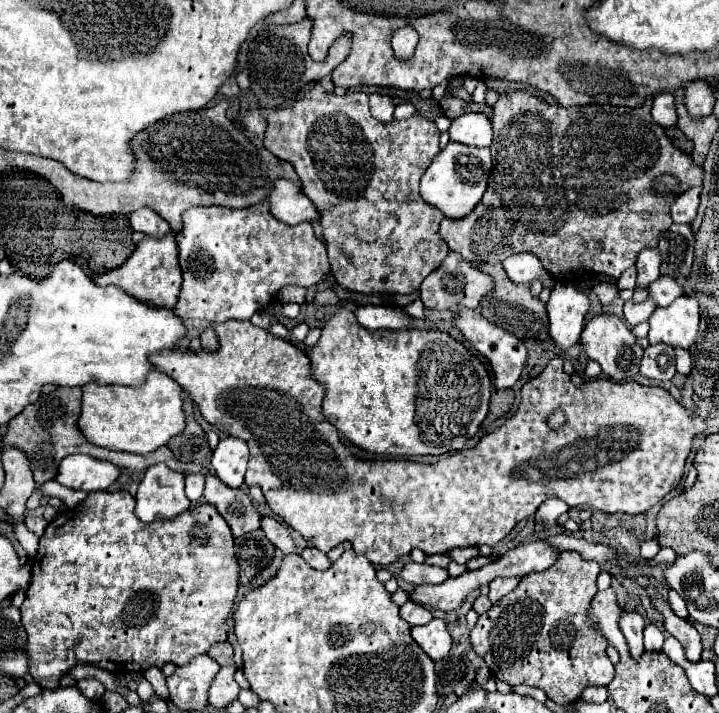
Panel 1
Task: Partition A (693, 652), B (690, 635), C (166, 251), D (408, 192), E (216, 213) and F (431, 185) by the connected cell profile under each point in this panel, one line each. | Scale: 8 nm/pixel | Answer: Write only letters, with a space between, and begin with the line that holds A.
A B
C
D
E
F

